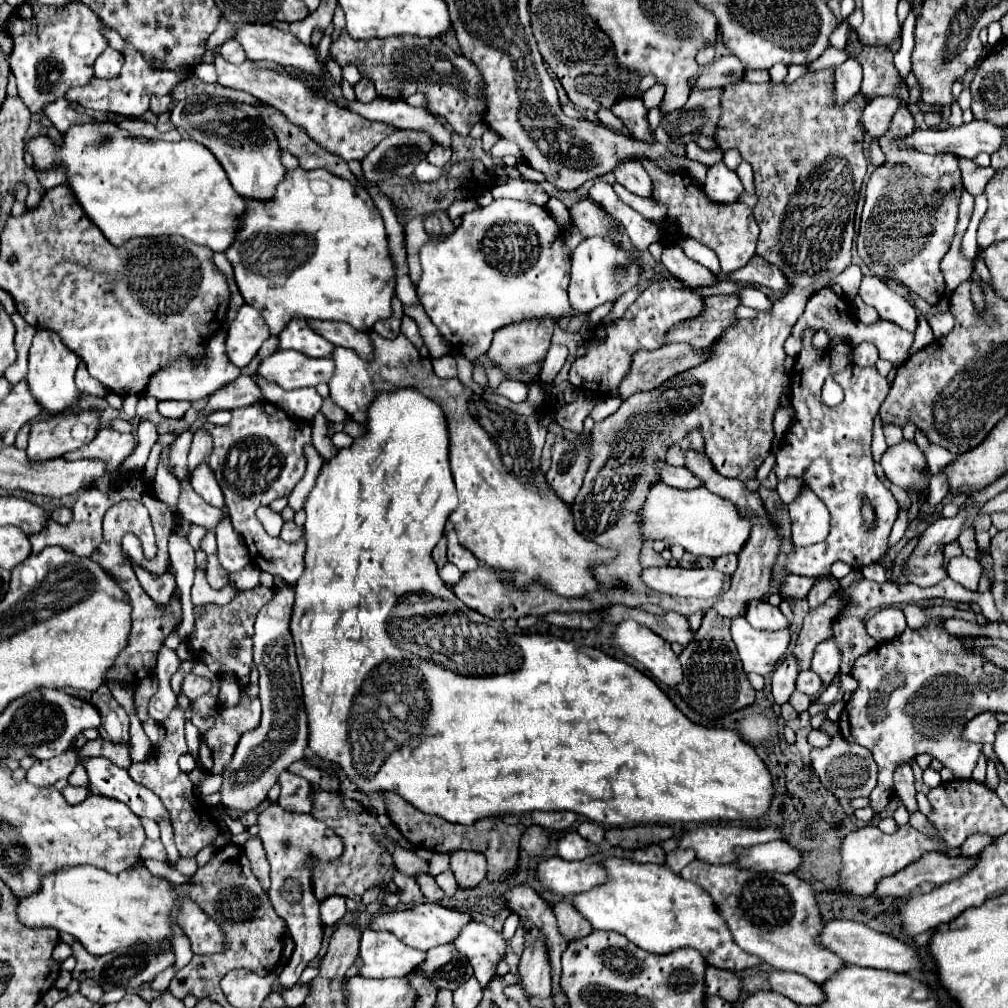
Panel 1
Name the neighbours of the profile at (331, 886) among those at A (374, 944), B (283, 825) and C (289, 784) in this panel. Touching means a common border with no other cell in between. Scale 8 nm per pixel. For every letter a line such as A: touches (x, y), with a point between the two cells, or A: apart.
A: apart
B: touches (342, 845)
C: touches (310, 798)

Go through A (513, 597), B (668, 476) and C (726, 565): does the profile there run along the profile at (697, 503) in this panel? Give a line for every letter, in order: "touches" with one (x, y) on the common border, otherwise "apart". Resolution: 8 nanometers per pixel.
A: touches (642, 507)
B: touches (680, 488)
C: touches (725, 554)

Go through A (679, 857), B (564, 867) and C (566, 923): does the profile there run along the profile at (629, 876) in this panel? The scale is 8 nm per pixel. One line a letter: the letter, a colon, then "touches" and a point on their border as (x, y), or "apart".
A: touches (671, 869)
B: touches (596, 886)
C: touches (581, 913)

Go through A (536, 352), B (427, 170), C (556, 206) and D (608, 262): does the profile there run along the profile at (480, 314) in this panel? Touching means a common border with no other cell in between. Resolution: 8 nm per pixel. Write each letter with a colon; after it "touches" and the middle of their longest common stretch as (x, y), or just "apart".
A: touches (511, 324)
B: apart
C: touches (554, 220)
D: touches (568, 286)

